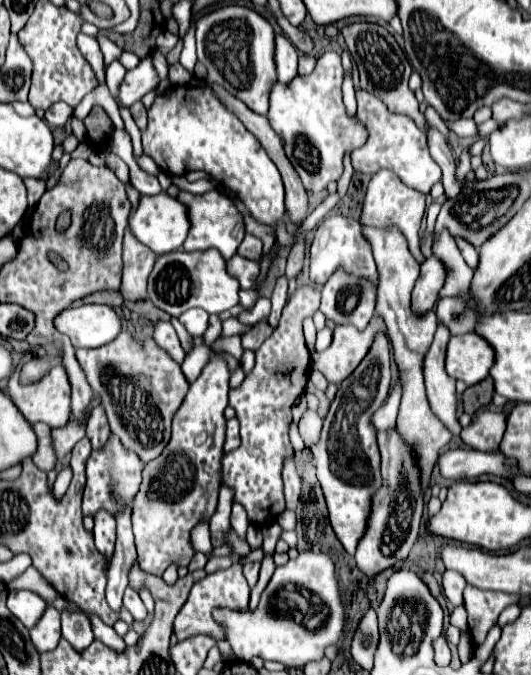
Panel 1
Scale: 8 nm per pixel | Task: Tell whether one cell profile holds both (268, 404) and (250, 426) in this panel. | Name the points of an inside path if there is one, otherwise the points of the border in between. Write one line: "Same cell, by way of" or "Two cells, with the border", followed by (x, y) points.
Same cell, by way of (250, 406)

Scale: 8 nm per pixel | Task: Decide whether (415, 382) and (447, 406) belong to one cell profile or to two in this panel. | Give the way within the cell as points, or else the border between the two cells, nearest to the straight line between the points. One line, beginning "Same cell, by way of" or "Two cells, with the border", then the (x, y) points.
Two cells, with the border (438, 324), (433, 342), (425, 357), (425, 387), (432, 412), (450, 430), (454, 439)

